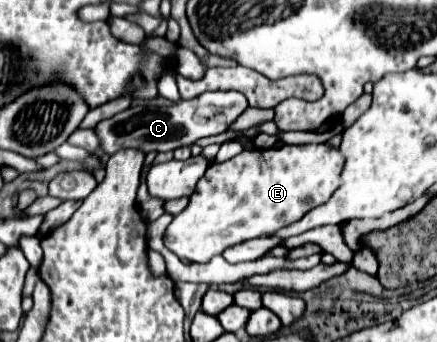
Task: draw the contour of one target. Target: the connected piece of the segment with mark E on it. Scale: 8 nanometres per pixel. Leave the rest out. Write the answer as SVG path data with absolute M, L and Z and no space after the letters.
M327 143L319 145L283 145L281 149L255 149L243 151L225 163L213 163L203 179L197 183L197 191L189 197L187 209L183 209L165 231L163 243L183 261L207 263L213 255L223 253L223 249L273 233L291 221L301 219L309 209L325 203L331 193L339 187L339 173L343 169L343 155Z

